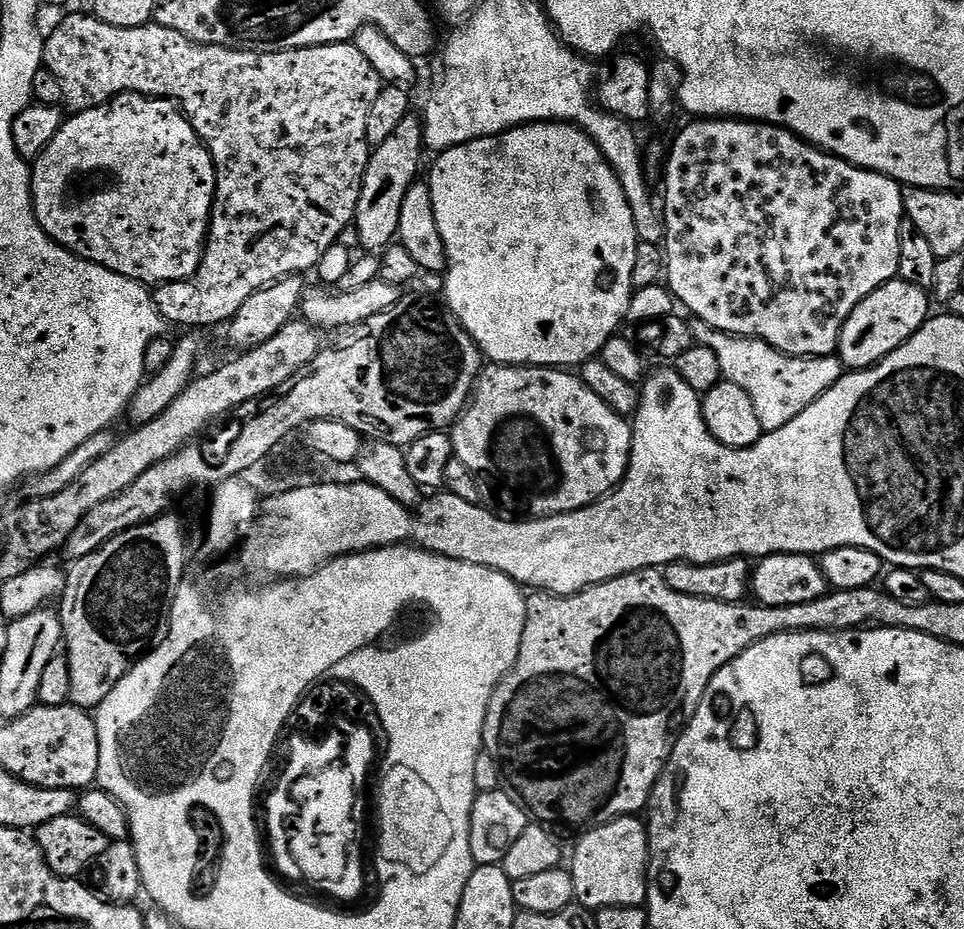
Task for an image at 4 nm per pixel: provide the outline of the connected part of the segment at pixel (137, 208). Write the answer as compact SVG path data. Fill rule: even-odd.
M124 92L121 96L112 97L106 104L69 115L61 124L58 134L54 134L54 142L50 142L46 150L42 150L31 169L34 214L42 230L46 230L46 234L67 252L73 252L83 260L101 264L102 267L114 270L131 280L139 280L145 286L189 280L200 269L200 259L204 256L204 245L208 239L208 221L212 219L212 201L216 199L216 167L194 126L171 100L158 96L140 96L137 92Z

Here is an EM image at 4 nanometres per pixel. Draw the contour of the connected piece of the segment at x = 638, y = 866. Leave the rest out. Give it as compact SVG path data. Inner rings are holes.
M619 816L597 828L587 829L576 844L570 871L575 903L599 910L614 906L641 907L648 899L648 829L643 819Z

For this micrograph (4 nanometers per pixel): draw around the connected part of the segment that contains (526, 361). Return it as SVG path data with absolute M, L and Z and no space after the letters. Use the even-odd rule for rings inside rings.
M545 122L542 124L523 124L517 128L506 130L497 136L487 136L486 138L478 138L474 142L466 142L462 146L454 146L447 148L445 152L439 153L435 157L436 165L432 168L432 173L426 176L426 182L432 191L432 201L434 202L434 218L438 222L438 234L442 234L442 242L446 250L446 258L448 259L448 267L443 273L444 279L444 300L448 303L447 311L461 324L470 334L470 338L474 338L474 342L480 347L481 353L485 357L488 356L493 365L496 366L539 366L542 368L559 368L561 370L572 370L577 366L584 364L587 360L599 357L600 351L606 346L609 338L617 335L621 331L620 323L625 323L628 315L628 307L632 301L632 275L634 274L634 254L636 253L636 245L638 239L634 230L634 214L630 210L630 202L626 202L626 194L622 194L622 186L618 182L618 178L614 174L614 170L606 162L606 158L601 154L600 148L592 141L582 128L576 127L574 124L561 124L559 122Z

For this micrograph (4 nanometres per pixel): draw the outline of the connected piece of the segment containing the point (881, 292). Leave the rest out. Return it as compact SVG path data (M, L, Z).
M897 278L874 290L874 294L862 298L862 302L854 306L850 318L846 318L840 331L840 363L848 370L873 368L875 364L880 364L929 319L928 296L925 289L910 286L910 282Z

